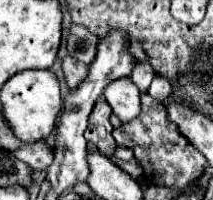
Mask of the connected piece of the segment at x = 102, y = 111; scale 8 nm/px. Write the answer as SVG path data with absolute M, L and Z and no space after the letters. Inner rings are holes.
M98 98L98 102L94 104L94 110L90 114L88 120L88 128L86 128L86 140L98 148L98 152L102 152L104 156L112 156L116 150L116 142L112 138L112 124L110 124L110 114L112 108L108 106L108 102L104 98Z

